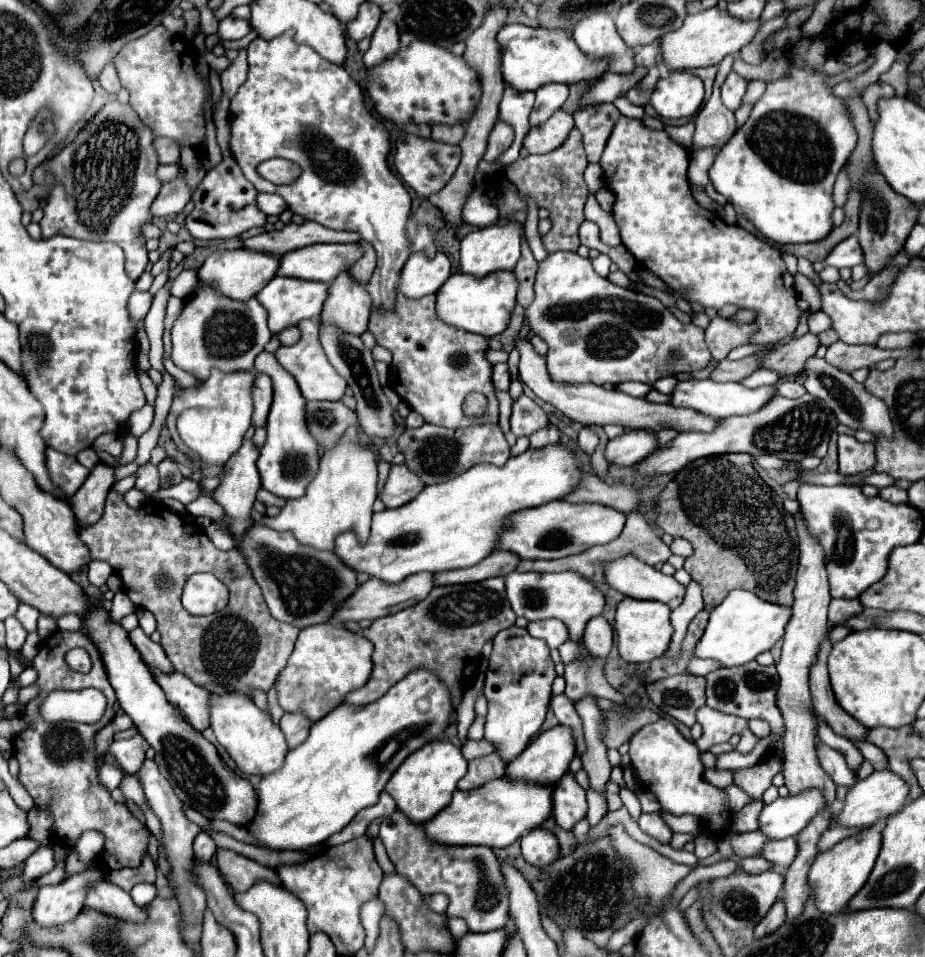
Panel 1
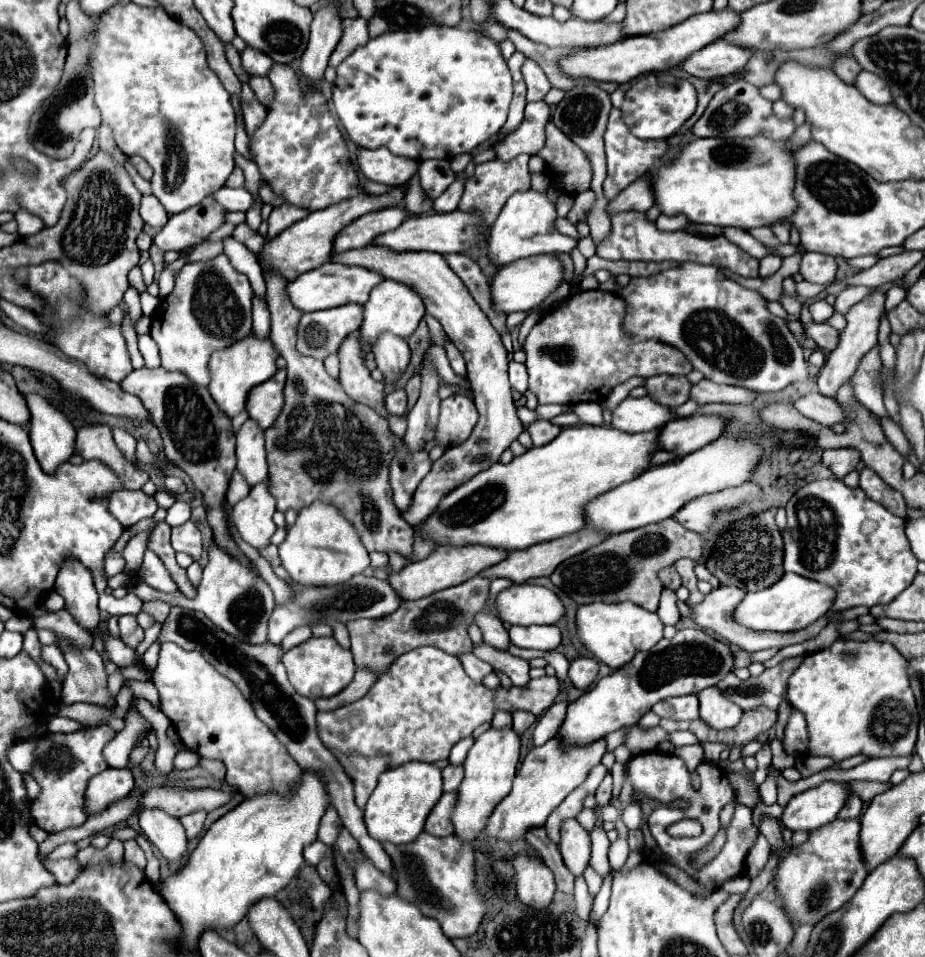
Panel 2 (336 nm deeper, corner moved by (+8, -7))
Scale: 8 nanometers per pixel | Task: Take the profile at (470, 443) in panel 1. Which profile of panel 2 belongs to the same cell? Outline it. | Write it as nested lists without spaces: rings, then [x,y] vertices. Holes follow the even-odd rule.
[[[456,394],[442,400],[438,432],[436,432],[440,446],[452,448],[464,442],[470,436],[476,420],[478,420],[478,410],[472,398]]]

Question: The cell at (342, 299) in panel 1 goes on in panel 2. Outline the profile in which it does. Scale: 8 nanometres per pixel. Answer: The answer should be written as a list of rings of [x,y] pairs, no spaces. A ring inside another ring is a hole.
[[[348,336],[340,350],[340,384],[344,392],[360,404],[374,408],[380,416],[388,416],[384,408],[384,382],[376,382],[370,376],[370,370],[364,366],[360,358],[360,342],[358,338]]]

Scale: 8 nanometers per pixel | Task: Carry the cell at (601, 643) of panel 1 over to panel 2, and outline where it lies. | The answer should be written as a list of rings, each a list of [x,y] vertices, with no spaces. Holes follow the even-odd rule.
[[[576,658],[570,664],[568,678],[572,686],[578,690],[588,690],[596,680],[596,676],[598,676],[598,662],[592,658]]]

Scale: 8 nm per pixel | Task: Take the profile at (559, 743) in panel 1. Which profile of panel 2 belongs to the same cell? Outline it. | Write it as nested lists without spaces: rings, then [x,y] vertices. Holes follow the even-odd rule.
[[[678,630],[672,640],[662,638],[648,652],[638,652],[632,662],[600,678],[594,688],[568,704],[568,716],[558,736],[564,744],[590,744],[618,728],[634,726],[660,700],[698,694],[702,688],[716,686],[732,670],[734,654],[728,644],[708,636],[704,630]]]

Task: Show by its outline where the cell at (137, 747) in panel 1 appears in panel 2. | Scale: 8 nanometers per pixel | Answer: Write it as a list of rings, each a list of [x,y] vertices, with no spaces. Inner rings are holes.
[[[106,768],[88,782],[84,794],[84,812],[88,816],[104,812],[110,804],[126,798],[134,786],[134,778],[128,768]]]

